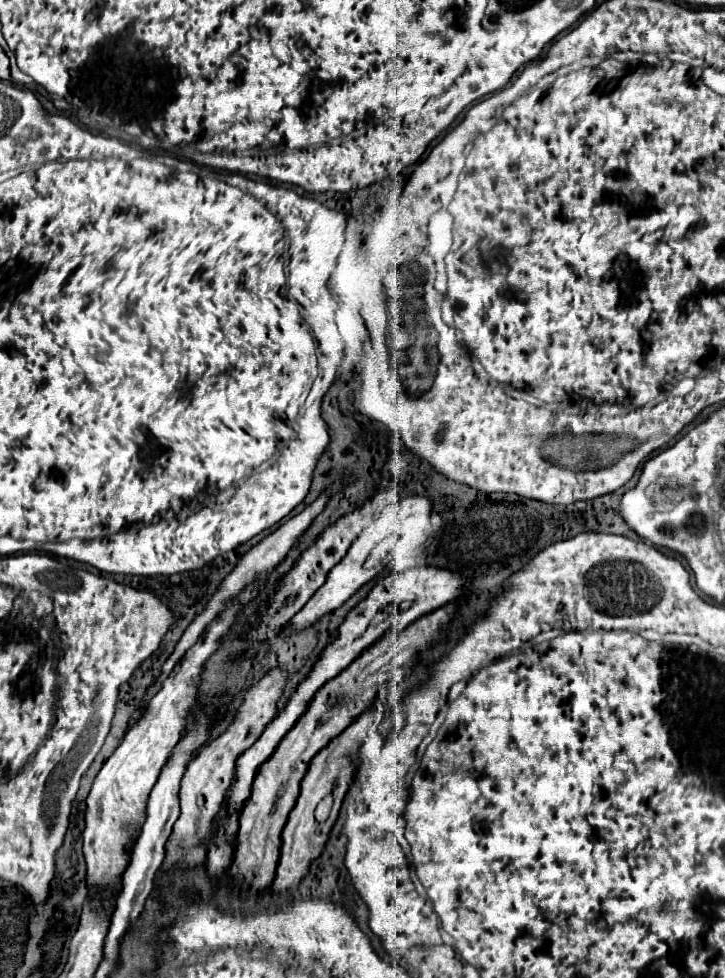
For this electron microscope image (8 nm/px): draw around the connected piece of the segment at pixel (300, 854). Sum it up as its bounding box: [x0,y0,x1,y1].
[273,712,375,892]

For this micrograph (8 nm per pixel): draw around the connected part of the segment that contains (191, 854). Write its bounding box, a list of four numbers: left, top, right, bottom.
[163,668,289,868]

